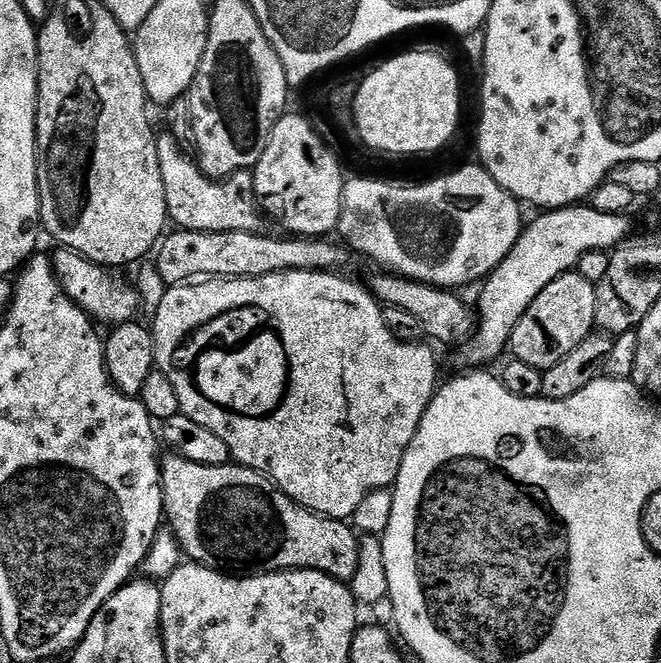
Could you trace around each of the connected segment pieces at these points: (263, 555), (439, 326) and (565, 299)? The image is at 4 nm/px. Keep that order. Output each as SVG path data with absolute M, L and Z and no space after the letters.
M168 454L160 460L160 485L164 487L164 516L167 527L176 535L180 551L193 564L201 564L204 568L227 570L232 574L263 574L265 572L291 572L294 568L318 570L335 580L350 582L359 569L359 550L361 541L357 533L345 521L331 520L328 516L319 516L309 508L301 508L284 492L278 491L275 484L260 472L252 468L243 468L241 464L229 462L218 466L202 466L198 462L190 462L175 454Z
M380 274L373 284L371 291L381 305L390 308L410 310L414 318L418 318L425 337L429 341L437 340L440 344L456 344L463 346L472 338L474 331L474 312L459 300L457 293L452 290L436 288L433 284L422 284L419 280L410 280L395 274Z
M573 270L554 278L554 282L534 298L530 310L522 314L518 326L514 326L511 355L541 370L562 362L562 358L566 358L566 354L592 335L596 328L595 301L596 285L586 282L579 272Z

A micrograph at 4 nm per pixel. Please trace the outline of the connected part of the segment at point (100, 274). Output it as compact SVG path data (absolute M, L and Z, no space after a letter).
M57 247L55 251L51 253L52 265L62 290L83 312L87 312L93 321L101 325L104 323L115 326L131 324L139 317L136 316L140 312L139 294L130 285L120 284L116 274L109 271L105 265L87 260L85 256L80 256L68 248Z

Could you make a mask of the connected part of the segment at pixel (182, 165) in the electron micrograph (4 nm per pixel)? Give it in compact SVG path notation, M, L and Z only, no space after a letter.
M171 134L157 139L158 166L162 166L162 186L166 186L166 206L168 219L177 229L185 232L260 232L262 213L256 203L256 191L252 181L252 172L235 172L227 180L211 180L203 172L195 159L187 160L185 153Z

